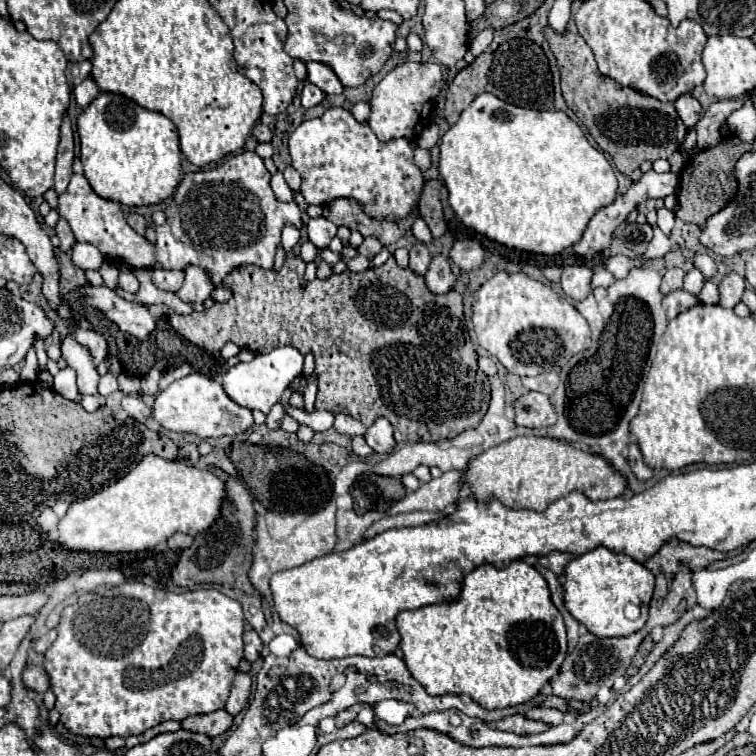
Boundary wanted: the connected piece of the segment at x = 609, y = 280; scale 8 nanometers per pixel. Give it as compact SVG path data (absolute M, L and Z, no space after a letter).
M595 266L593 269L594 274L591 280L592 289L599 286L607 288L615 282L615 278L610 272L607 270L601 270L603 267Z

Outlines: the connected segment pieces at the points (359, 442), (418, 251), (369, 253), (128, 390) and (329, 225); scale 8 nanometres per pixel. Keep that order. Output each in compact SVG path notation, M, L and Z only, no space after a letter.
M354 436L354 438L352 438L352 452L358 454L360 458L366 458L366 456L372 454L372 448L366 444L364 436Z
M416 242L410 248L410 268L416 274L426 274L428 264L430 264L430 252L428 252L428 248L422 242Z
M372 236L364 238L364 242L358 246L358 252L360 252L362 256L366 256L366 258L374 258L380 250L382 250L380 240L378 240L378 238L372 238Z
M124 372L118 376L118 384L120 384L120 390L124 394L134 394L140 390L140 380L130 376L130 374L124 374Z
M324 216L320 218L310 218L308 224L306 224L306 232L308 232L308 238L310 242L316 246L316 248L326 248L330 244L330 240L336 236L336 224L326 220Z

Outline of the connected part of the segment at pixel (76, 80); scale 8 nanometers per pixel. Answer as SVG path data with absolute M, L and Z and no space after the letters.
M90 60L70 62L68 64L68 82L70 82L70 86L78 86L82 80L86 80L88 74L90 74L90 68L92 68Z

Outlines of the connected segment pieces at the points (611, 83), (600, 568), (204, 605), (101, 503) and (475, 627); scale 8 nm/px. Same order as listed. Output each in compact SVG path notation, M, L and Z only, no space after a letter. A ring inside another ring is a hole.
M544 26L542 32L558 60L562 74L562 94L568 108L586 126L598 146L612 156L616 168L622 174L632 174L646 160L670 158L672 152L678 150L688 130L678 118L672 102L654 100L652 96L624 88L616 80L602 76L590 46L580 34L558 34L550 26Z
M600 546L596 550L590 550L590 552L582 554L582 556L576 556L574 560L570 560L566 564L564 576L566 576L566 582L564 582L564 606L594 636L598 636L598 638L622 638L622 636L634 634L636 630L640 630L646 624L648 604L650 604L650 598L652 598L652 592L654 592L654 574L644 564L636 562L634 558L630 558L626 554L614 554L608 548ZM626 604L640 606L642 614L640 614L638 620L632 622L632 620L628 620L624 616L624 606Z
M132 582L100 594L82 594L72 606L64 608L56 630L58 638L44 654L44 668L56 694L60 720L74 734L126 738L166 720L182 722L188 716L210 714L226 706L238 662L242 660L244 616L240 602L214 588L177 594Z
M154 454L142 458L134 470L130 470L122 480L114 486L94 494L92 498L84 498L80 502L70 504L68 514L60 520L58 542L70 550L88 550L88 552L142 552L164 544L172 534L184 532L196 536L206 532L222 512L222 504L226 502L226 484L210 470L200 470L194 466L180 464L178 460L166 462Z
M514 560L510 562L506 568L496 568L492 564L482 564L478 568L474 568L470 574L464 576L462 580L462 588L460 594L452 600L452 602L442 602L442 604L432 604L432 606L422 606L418 610L404 610L396 616L396 628L400 632L400 650L404 652L404 662L406 668L410 670L412 678L418 680L426 692L430 696L444 696L444 694L466 694L470 696L474 702L478 702L482 708L506 708L506 706L516 706L516 704L524 704L530 702L540 688L558 672L564 656L566 656L566 628L564 628L564 620L560 616L560 612L554 608L552 600L550 600L550 590L546 580L538 574L538 570L534 566L528 566L524 560Z

